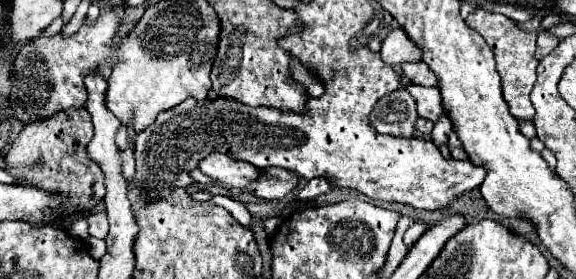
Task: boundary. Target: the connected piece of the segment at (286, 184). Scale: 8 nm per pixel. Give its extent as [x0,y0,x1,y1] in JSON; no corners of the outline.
[248,167,300,199]

